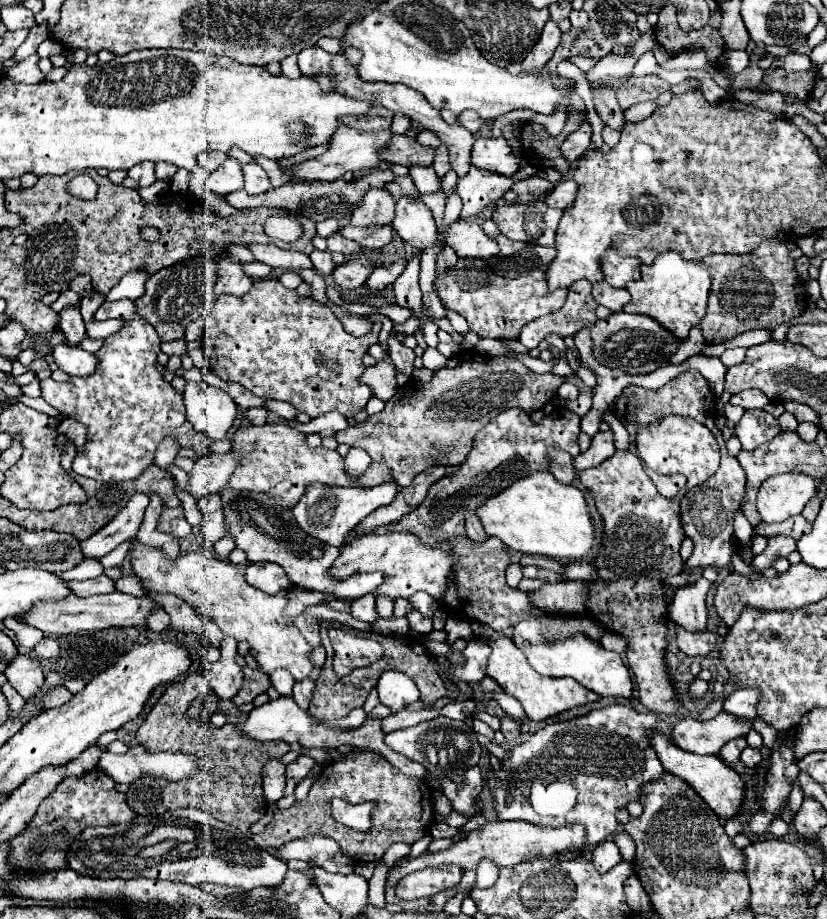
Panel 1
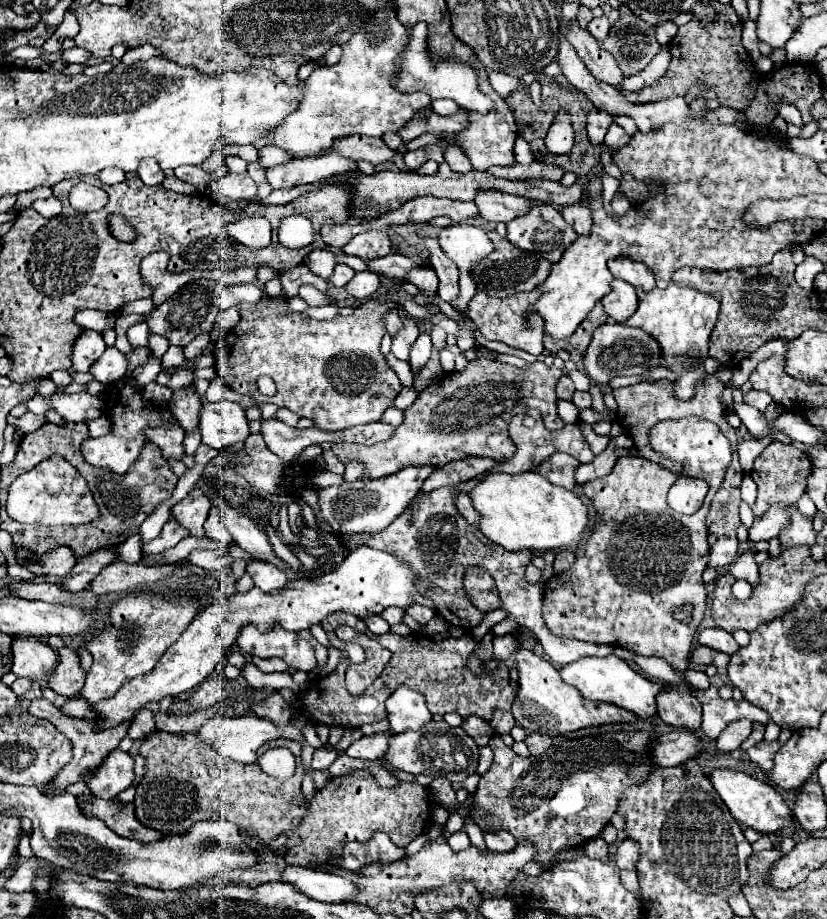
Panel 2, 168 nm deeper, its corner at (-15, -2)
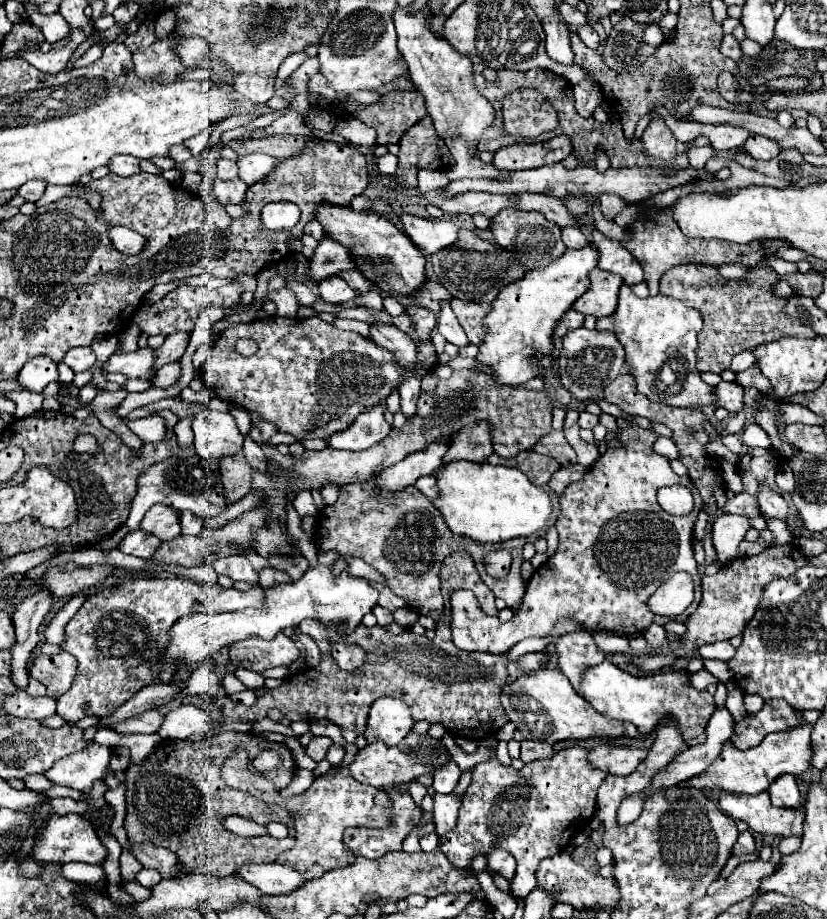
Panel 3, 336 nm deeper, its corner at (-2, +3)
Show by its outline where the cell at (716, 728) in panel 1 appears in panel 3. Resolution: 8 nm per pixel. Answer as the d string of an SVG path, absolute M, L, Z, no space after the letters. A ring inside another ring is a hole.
M598 745L588 753L588 763L608 775L630 775L638 767L638 763L648 755L648 749L636 747L614 747L614 745Z

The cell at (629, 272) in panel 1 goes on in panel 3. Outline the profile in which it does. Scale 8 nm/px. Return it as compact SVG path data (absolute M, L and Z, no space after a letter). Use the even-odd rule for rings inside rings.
M594 229L592 235L594 235L592 243L600 251L600 259L598 259L600 269L620 275L626 285L636 285L636 283L644 281L642 265L620 241L612 241L612 239L604 237L598 229Z

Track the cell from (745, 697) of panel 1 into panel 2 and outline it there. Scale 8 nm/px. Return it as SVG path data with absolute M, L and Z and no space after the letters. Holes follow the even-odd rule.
M741 718L741 720L735 720L731 722L717 738L717 750L719 752L733 752L737 748L741 748L743 740L751 734L751 726L753 722L747 720L747 718Z

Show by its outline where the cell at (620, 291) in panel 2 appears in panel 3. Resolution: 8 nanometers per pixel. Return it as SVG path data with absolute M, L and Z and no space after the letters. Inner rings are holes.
M592 269L588 273L590 287L586 295L578 297L572 303L572 309L582 313L582 315L592 315L596 319L612 315L618 305L618 289L624 283L618 275L602 269Z

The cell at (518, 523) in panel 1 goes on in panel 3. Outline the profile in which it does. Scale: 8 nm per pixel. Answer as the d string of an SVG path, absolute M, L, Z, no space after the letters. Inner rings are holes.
M452 461L436 473L438 497L434 507L442 513L450 531L480 543L498 543L514 537L532 537L548 527L552 501L548 491L536 487L526 475L512 467Z

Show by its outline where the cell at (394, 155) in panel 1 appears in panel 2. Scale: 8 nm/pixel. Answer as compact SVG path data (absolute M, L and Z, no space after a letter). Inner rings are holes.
M355 134L349 136L349 140L337 140L333 150L347 152L347 156L355 156L357 160L369 160L371 164L383 164L385 160L393 160L399 150L391 150L383 138L363 136Z

